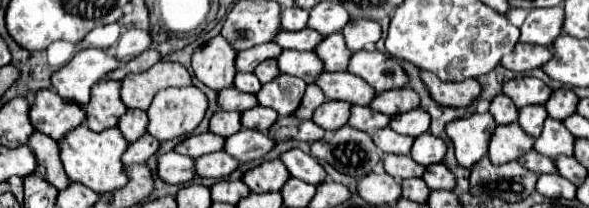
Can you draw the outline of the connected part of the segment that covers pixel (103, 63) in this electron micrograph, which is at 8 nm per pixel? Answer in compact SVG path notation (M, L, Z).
M100 48L80 50L62 70L54 72L52 86L62 98L76 104L88 104L92 86L118 66L120 60Z

